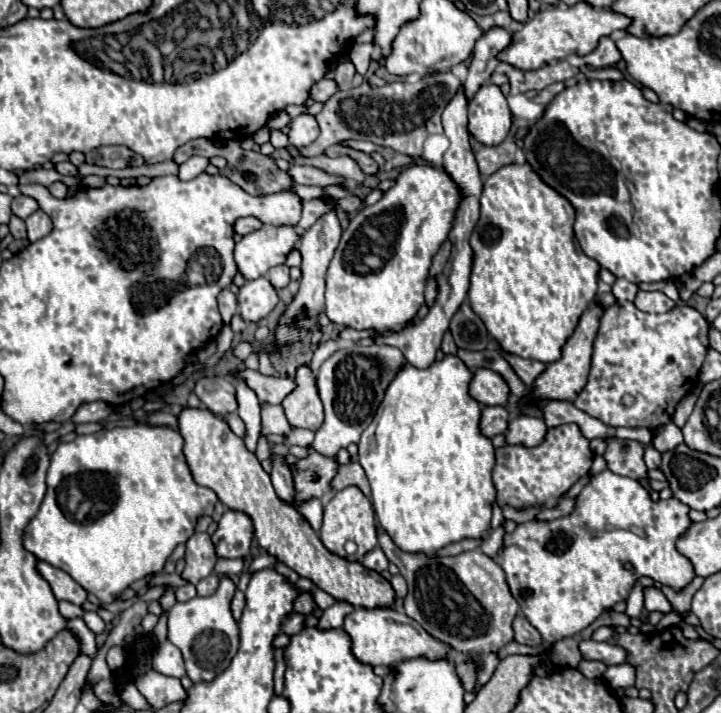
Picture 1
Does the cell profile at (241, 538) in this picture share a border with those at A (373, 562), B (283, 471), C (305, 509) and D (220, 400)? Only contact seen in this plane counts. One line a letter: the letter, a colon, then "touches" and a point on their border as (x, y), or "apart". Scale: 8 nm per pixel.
A: apart
B: apart
C: apart
D: apart

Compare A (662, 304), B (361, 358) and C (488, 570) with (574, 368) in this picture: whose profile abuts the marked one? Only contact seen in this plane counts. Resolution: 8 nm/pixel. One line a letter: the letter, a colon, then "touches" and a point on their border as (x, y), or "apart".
A: apart
B: apart
C: apart

